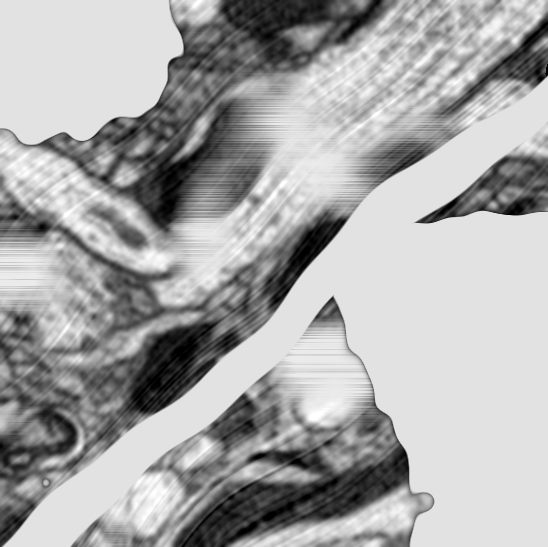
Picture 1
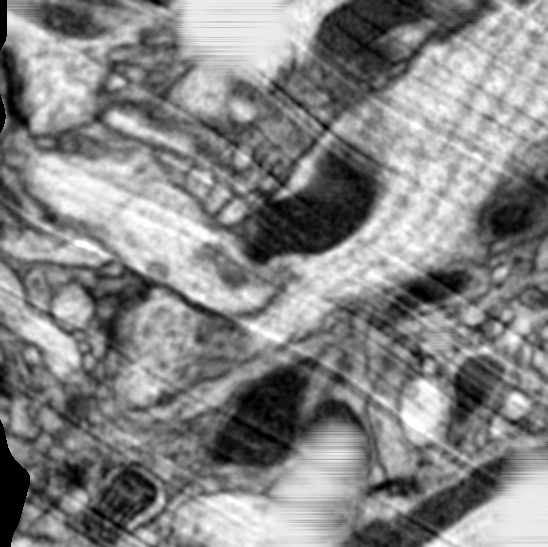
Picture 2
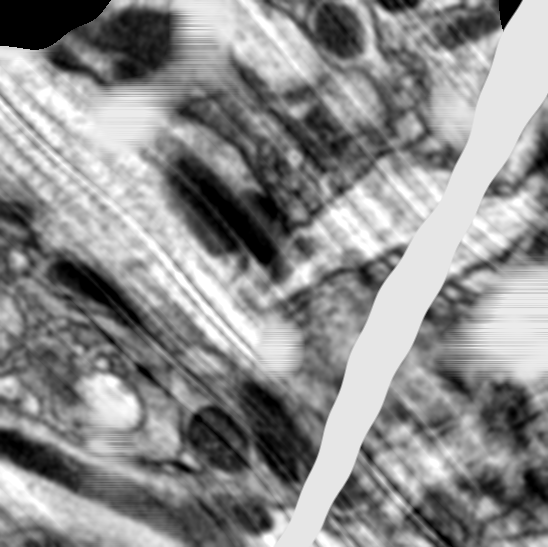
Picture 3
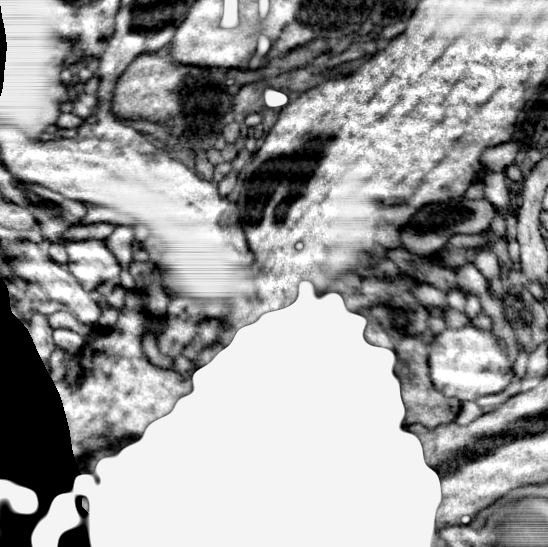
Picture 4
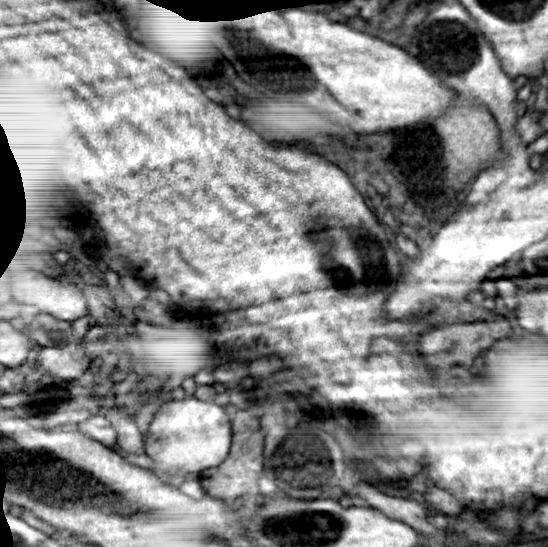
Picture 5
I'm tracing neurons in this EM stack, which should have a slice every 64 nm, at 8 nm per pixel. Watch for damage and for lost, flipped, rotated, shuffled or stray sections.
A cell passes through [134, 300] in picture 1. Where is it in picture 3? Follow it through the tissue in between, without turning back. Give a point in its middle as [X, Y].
[296, 326]

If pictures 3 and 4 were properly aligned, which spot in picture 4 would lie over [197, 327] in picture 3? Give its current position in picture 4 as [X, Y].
[322, 261]

